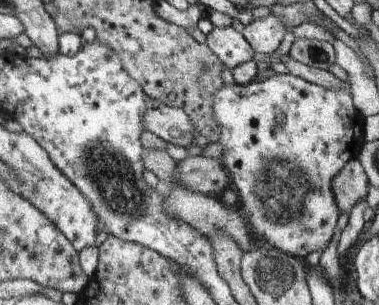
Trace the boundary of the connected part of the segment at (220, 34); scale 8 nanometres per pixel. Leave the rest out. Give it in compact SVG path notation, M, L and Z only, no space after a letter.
M231 26L214 27L207 35L205 44L230 70L240 63L251 61L254 57L248 41L238 29Z

